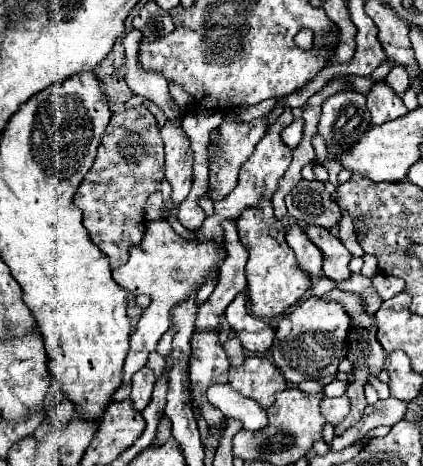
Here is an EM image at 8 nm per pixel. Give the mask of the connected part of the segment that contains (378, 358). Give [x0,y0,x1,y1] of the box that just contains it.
[324,290,384,434]

